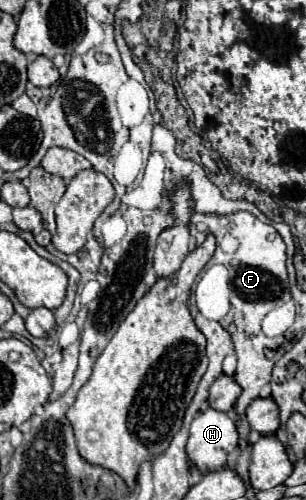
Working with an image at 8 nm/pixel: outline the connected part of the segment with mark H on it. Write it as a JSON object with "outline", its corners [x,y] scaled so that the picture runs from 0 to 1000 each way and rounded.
{"outline":[[[680,816],[621,848],[608,908],[660,948],[680,948],[693,940],[725,940],[742,930],[748,904],[775,890],[771,848],[739,824]]]}

